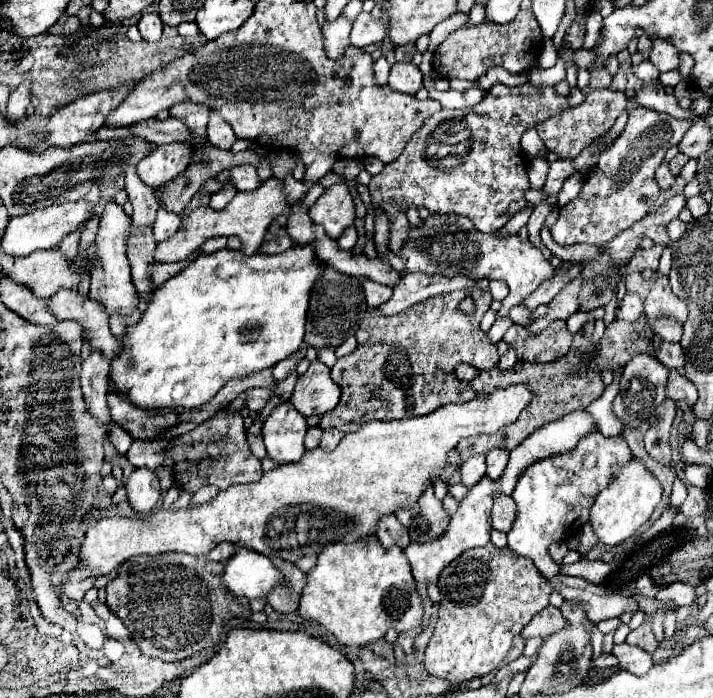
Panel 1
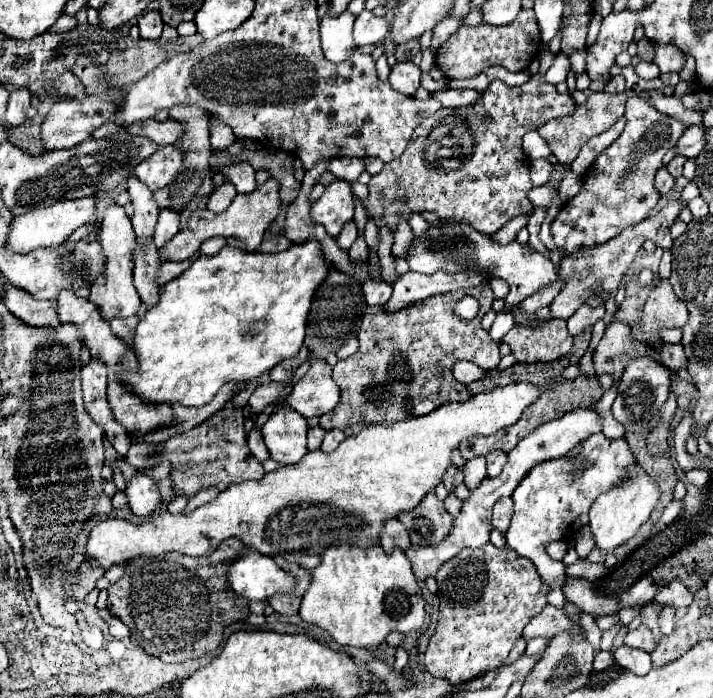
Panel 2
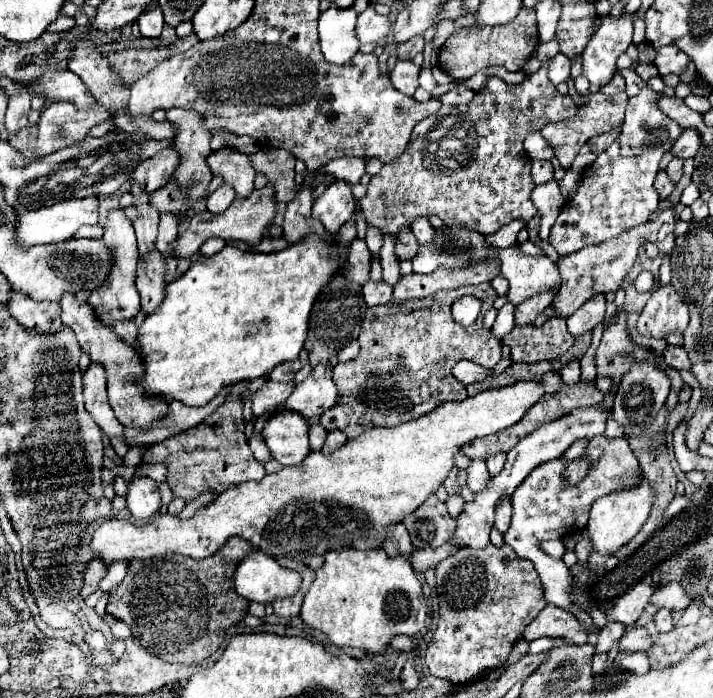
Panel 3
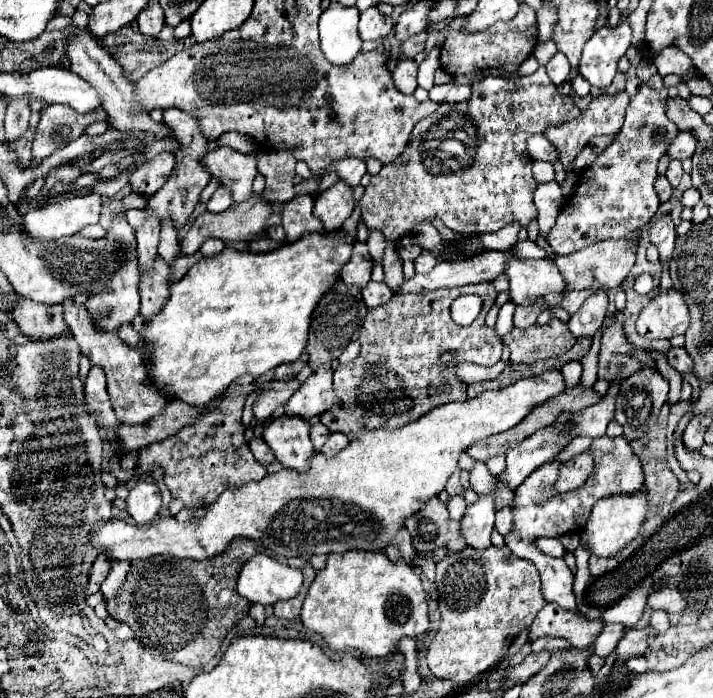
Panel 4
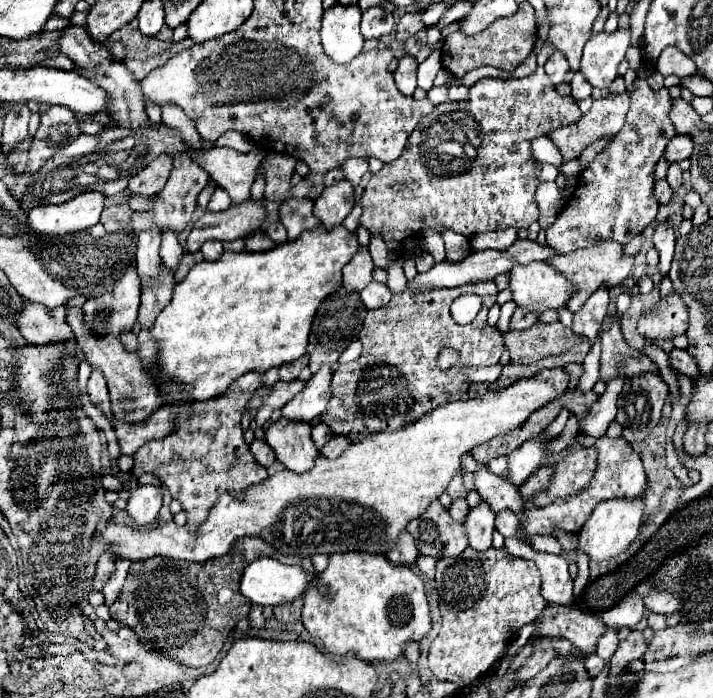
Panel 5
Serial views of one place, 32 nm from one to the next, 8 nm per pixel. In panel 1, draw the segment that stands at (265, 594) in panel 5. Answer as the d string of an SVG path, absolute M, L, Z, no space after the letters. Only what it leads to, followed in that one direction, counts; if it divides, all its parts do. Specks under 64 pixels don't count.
M240 548L234 556L230 556L222 572L224 588L250 600L266 596L280 580L282 576L272 560L248 548Z

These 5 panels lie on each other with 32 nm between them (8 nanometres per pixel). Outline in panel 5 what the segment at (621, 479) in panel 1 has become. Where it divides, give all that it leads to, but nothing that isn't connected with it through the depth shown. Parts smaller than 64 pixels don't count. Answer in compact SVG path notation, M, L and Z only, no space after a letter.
M624 498L602 500L600 504L596 504L596 508L594 508L592 516L588 518L588 522L582 526L578 548L584 550L592 560L598 560L598 562L618 556L638 536L640 526L644 522L644 508L646 508L644 498L636 498L636 500L624 500Z

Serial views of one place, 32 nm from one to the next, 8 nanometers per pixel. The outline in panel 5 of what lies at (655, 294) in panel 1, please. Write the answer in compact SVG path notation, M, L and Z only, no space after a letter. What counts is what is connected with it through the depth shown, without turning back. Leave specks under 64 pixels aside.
M676 292L666 298L662 296L658 304L654 304L638 320L638 332L650 340L674 338L678 334L684 334L686 330L688 330L688 310Z

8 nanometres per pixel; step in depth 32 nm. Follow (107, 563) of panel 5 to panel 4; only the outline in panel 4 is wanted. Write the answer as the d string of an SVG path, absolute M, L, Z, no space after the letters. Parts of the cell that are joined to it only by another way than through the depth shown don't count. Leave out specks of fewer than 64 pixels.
M98 556L96 562L92 564L92 572L90 572L90 578L88 578L88 586L86 586L86 596L94 594L100 590L100 584L102 580L106 578L106 574L110 572L110 560L106 556Z

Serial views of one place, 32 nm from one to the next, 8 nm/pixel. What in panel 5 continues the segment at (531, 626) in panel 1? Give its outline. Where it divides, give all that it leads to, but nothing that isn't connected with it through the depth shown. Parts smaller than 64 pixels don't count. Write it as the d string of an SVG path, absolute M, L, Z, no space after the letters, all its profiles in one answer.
M548 604L534 622L532 638L566 638L580 652L594 654L598 638L606 626L598 616L588 616L578 608L566 608L560 604Z

